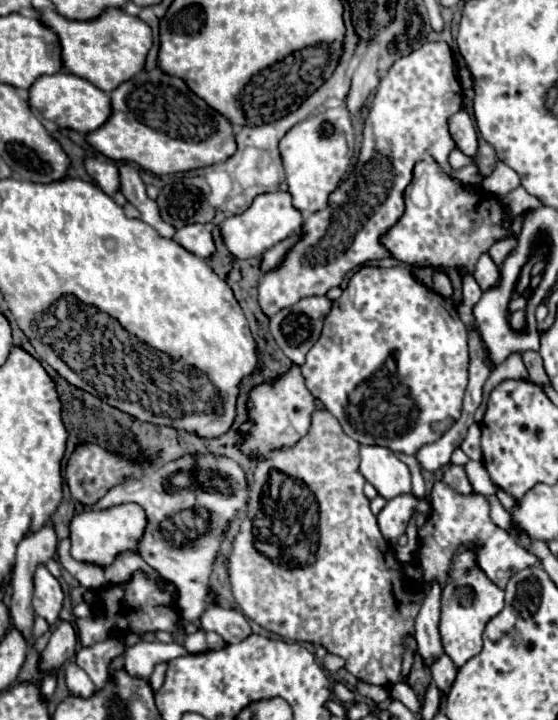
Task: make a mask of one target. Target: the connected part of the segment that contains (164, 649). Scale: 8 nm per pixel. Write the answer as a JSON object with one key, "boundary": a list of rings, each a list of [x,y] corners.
{"boundary":[[[137,642],[131,648],[125,648],[125,672],[133,678],[149,678],[153,668],[159,662],[189,654],[181,644],[161,644],[161,642]]]}

